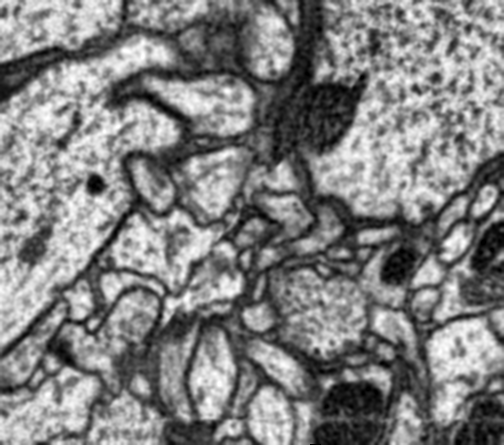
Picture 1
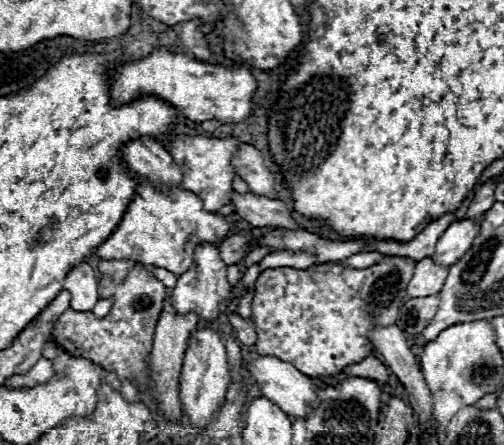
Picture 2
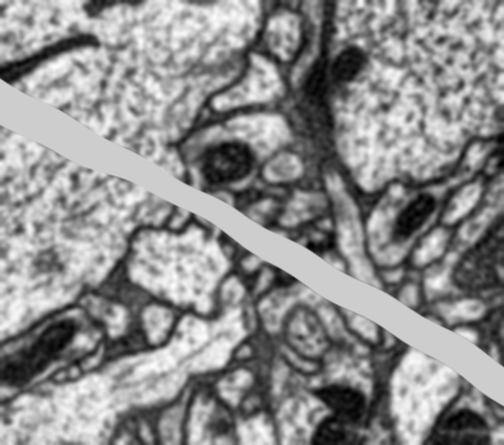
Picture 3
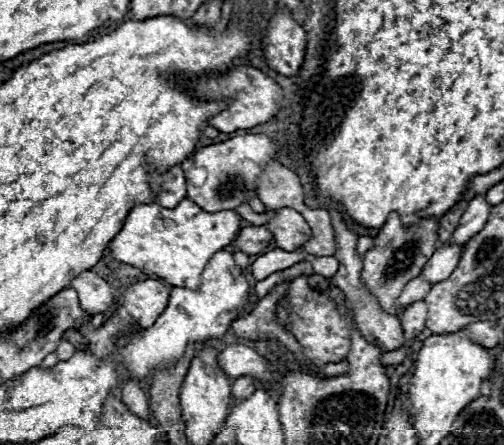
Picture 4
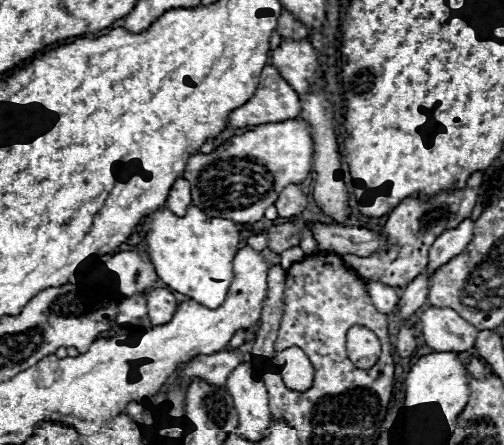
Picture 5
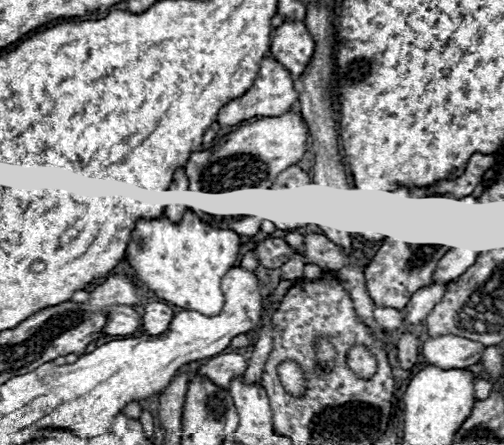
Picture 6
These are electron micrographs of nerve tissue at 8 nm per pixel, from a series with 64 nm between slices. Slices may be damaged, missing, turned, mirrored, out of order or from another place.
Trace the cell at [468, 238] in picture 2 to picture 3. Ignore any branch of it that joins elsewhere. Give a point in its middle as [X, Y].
[428, 248]

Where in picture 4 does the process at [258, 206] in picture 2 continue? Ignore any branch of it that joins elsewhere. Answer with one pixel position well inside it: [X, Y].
[290, 231]

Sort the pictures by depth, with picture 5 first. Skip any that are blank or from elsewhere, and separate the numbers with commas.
5, 6, 3, 4, 1, 2

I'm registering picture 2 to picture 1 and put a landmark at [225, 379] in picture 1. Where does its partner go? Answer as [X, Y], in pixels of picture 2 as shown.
[218, 390]

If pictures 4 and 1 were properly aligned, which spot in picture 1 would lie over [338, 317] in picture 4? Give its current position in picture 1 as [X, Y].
[345, 306]

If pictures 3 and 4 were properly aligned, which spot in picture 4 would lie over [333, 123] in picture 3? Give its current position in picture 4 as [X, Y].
[335, 149]

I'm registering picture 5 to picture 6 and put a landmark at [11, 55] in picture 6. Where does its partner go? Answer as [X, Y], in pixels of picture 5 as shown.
[11, 75]

